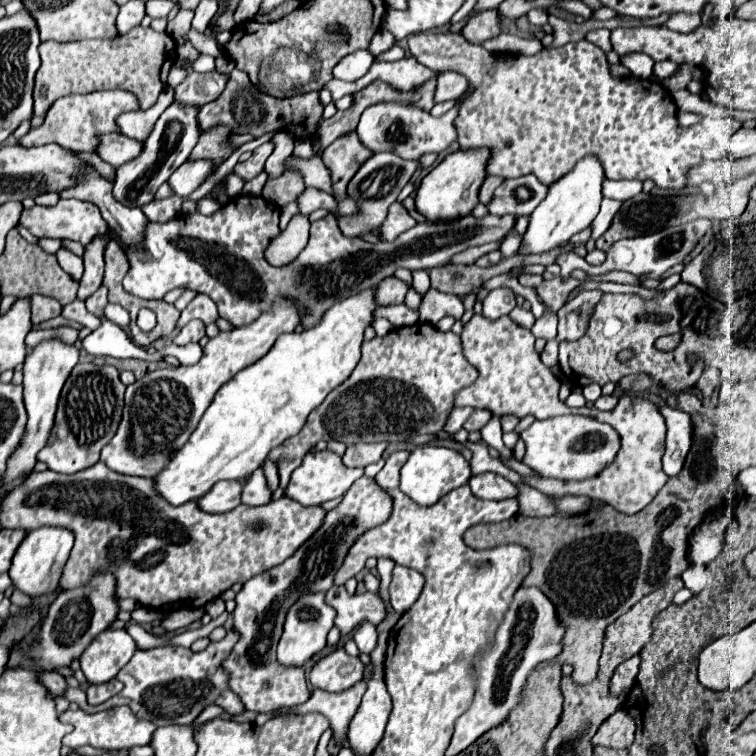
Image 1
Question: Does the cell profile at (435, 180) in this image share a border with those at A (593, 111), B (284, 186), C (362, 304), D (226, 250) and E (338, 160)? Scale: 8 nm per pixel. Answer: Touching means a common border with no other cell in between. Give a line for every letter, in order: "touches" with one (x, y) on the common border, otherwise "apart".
A: touches (479, 148)
B: apart
C: apart
D: touches (448, 220)
E: apart

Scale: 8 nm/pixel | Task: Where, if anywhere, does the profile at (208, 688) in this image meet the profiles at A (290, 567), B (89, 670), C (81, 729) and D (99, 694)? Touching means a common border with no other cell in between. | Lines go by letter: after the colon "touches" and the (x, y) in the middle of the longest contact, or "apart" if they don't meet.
A: touches (228, 655)
B: touches (127, 662)
C: touches (143, 719)
D: touches (116, 693)

